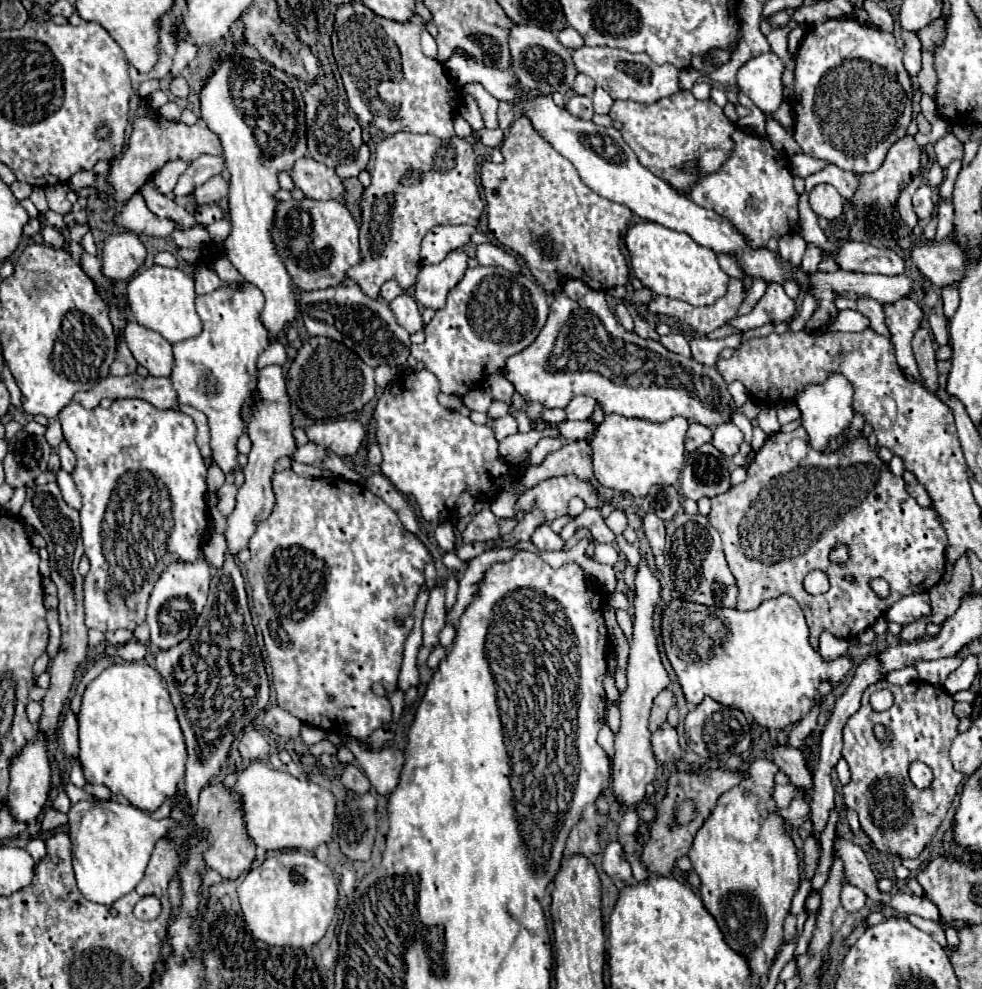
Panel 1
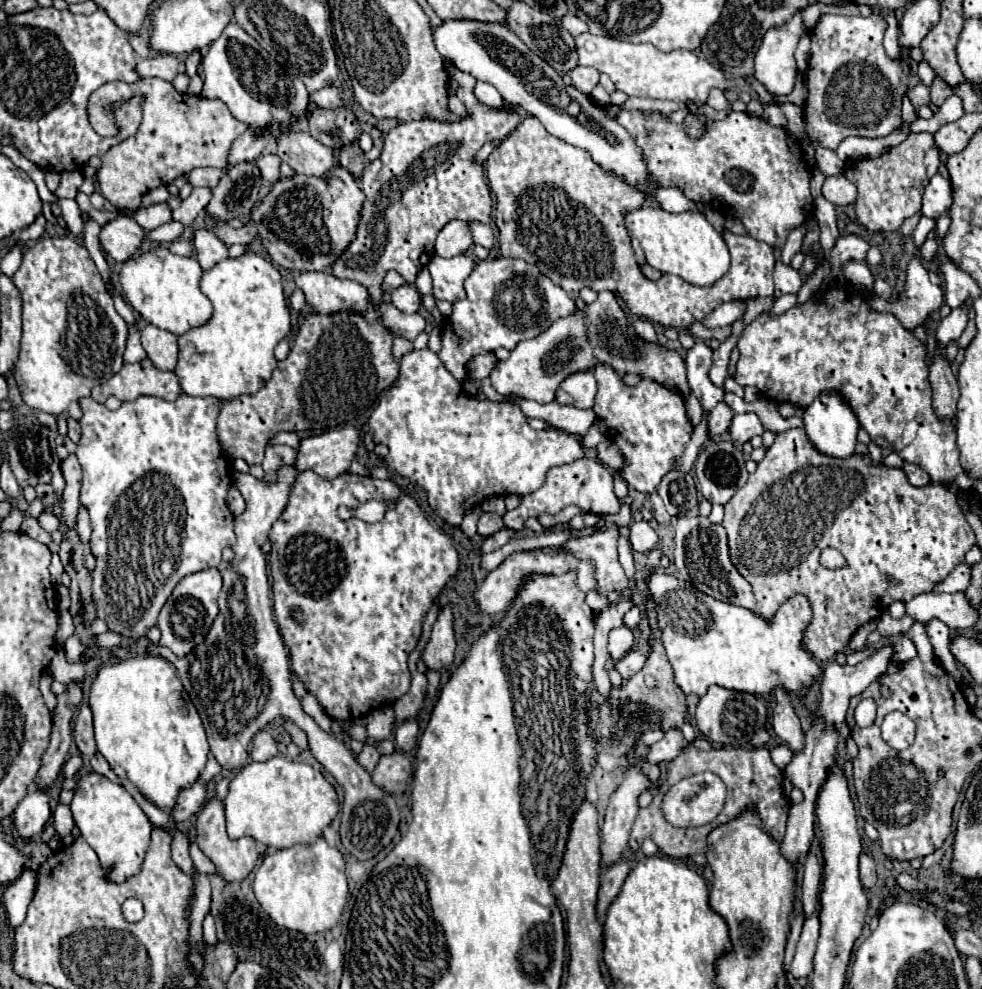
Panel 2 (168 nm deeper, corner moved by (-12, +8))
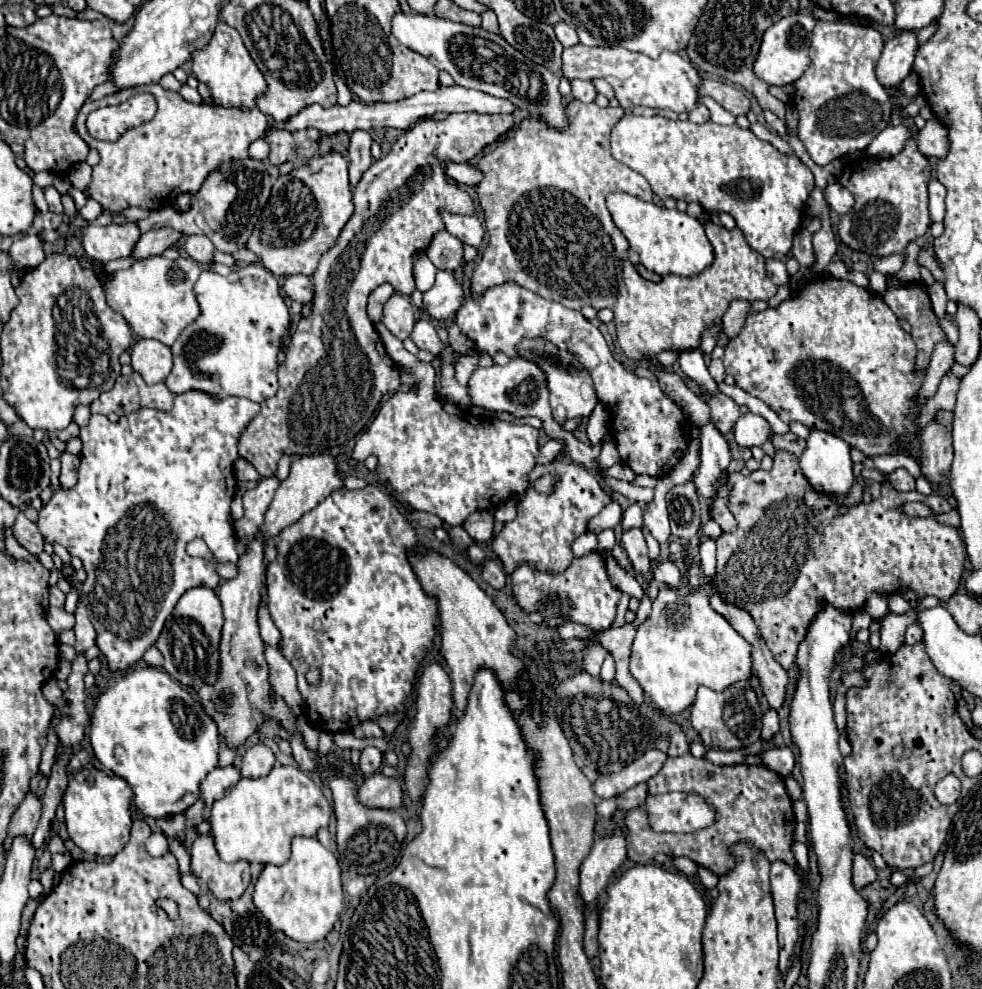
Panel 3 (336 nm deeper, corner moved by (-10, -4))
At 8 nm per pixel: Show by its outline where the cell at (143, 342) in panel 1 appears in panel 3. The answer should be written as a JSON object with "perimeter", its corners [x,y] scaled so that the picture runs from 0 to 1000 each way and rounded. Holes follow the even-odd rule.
{"perimeter":[[[141,344],[134,354],[134,372],[149,388],[167,386],[175,374],[175,356],[161,344]]]}

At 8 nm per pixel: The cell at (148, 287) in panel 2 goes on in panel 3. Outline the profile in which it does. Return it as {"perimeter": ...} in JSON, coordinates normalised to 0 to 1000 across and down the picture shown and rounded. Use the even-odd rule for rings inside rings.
{"perimeter":[[[167,259],[149,261],[136,265],[128,273],[120,273],[108,279],[108,305],[116,315],[128,322],[128,326],[143,342],[157,342],[169,350],[175,350],[185,332],[202,322],[204,309],[196,291],[204,275],[204,267],[189,259],[183,259],[179,263],[171,263]]]}

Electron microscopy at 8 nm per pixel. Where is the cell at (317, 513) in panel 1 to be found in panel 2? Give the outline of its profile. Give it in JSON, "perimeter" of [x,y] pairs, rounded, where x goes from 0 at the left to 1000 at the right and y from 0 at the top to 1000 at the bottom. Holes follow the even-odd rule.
{"perimeter":[[[308,475],[301,481],[301,489],[297,493],[295,508],[289,514],[287,522],[275,534],[273,544],[275,544],[275,550],[277,550],[277,558],[275,558],[273,566],[275,566],[275,580],[277,580],[279,623],[281,623],[281,631],[283,631],[283,637],[287,641],[287,647],[293,653],[293,659],[295,659],[297,679],[308,688],[312,700],[316,700],[316,702],[322,704],[324,712],[332,718],[334,724],[348,726],[348,728],[367,728],[367,726],[379,722],[381,718],[387,718],[393,712],[399,712],[405,706],[409,706],[415,700],[415,696],[418,696],[415,663],[418,663],[418,659],[424,655],[424,651],[428,647],[432,623],[434,623],[438,611],[442,609],[442,605],[446,605],[446,601],[454,593],[454,588],[466,578],[466,560],[464,560],[464,554],[460,552],[458,544],[452,538],[448,538],[446,534],[442,534],[434,526],[432,518],[422,508],[422,504],[409,502],[409,497],[407,497],[407,493],[405,493],[405,489],[401,485],[383,485],[379,481],[360,481],[356,477],[346,479],[340,485],[332,485],[332,483],[324,481],[318,475]],[[375,506],[387,506],[387,508],[391,508],[391,506],[403,506],[403,514],[393,516],[391,524],[387,528],[383,528],[383,530],[375,530],[375,528],[371,528],[371,526],[367,526],[363,522],[360,524],[354,524],[354,526],[346,526],[344,524],[344,514],[346,512],[352,512],[352,514],[360,516],[360,514],[373,510]]]}

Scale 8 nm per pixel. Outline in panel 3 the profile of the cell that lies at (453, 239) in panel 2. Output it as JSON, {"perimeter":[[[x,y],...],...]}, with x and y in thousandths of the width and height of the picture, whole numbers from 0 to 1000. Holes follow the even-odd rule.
{"perimeter":[[[454,233],[444,235],[438,249],[434,251],[436,261],[442,265],[446,273],[464,273],[473,263],[470,255],[470,245],[458,239]]]}

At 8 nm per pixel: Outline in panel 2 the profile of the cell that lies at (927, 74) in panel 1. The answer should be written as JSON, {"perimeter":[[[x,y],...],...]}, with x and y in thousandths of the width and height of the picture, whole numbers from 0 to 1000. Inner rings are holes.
{"perimeter":[[[957,77],[951,79],[947,91],[949,91],[949,105],[955,105],[955,107],[957,107],[965,97],[971,95],[971,91],[969,91],[969,89],[967,89],[967,87],[957,79]]]}

